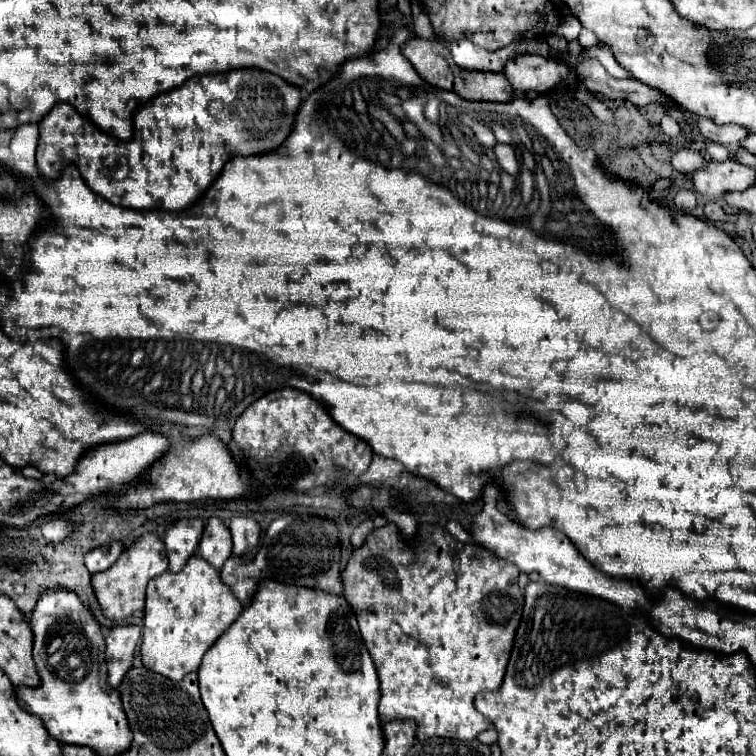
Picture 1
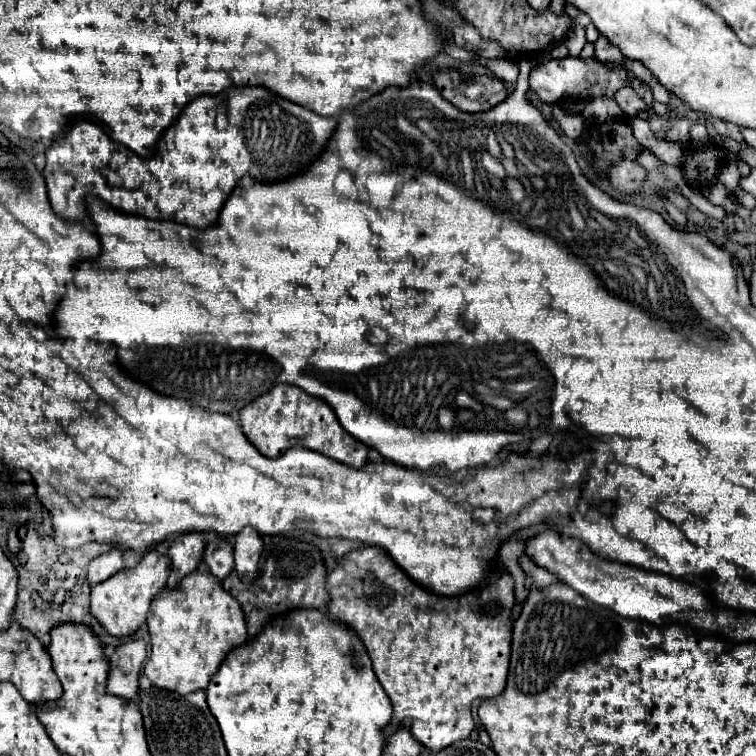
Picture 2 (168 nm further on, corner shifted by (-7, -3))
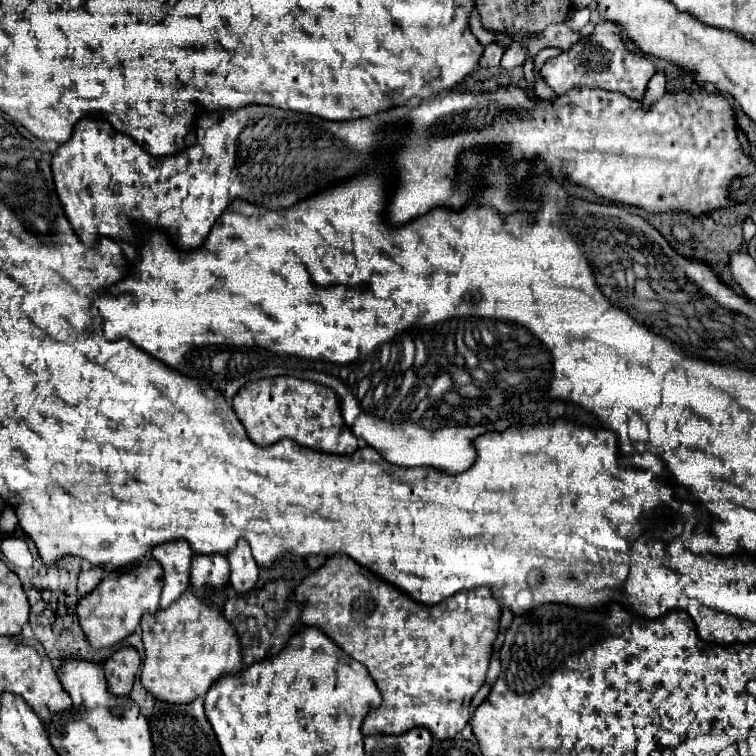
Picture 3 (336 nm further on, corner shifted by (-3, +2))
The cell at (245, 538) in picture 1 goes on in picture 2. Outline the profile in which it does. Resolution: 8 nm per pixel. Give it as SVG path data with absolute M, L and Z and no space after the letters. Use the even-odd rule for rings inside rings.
M245 526L233 540L235 548L235 570L241 574L243 582L253 582L259 570L259 558L263 550L263 540L251 526Z

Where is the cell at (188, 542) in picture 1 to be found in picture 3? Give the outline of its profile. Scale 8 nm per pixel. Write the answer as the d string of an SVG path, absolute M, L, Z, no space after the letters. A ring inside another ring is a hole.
M179 541L177 545L157 545L157 549L153 549L153 559L163 567L161 609L167 609L189 589L191 557L193 553L189 553L185 541Z

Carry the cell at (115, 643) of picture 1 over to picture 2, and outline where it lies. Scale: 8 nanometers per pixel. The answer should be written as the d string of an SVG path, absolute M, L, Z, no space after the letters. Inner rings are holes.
M143 638L129 640L115 648L115 652L109 658L111 672L107 680L109 694L117 694L121 698L133 698L139 690L137 678L141 672L141 666L147 656L147 644Z

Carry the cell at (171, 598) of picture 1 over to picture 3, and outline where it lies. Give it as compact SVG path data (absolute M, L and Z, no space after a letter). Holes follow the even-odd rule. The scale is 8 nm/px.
M187 589L169 609L157 611L155 615L145 615L141 619L143 629L143 647L145 659L141 669L141 685L149 691L155 699L171 705L187 705L197 697L205 697L209 687L225 675L237 675L243 669L241 661L241 645L239 637L233 631L231 623L223 617L223 609L207 605L203 599L195 597L191 589Z

